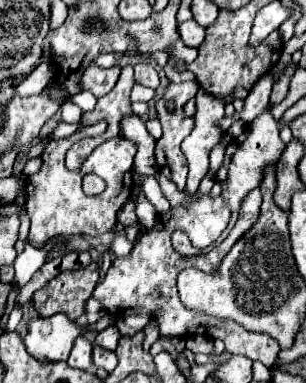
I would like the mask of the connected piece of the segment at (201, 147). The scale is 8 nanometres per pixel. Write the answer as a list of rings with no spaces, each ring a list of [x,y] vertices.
[[[204,89],[198,91],[196,105],[198,105],[198,111],[194,115],[196,127],[182,141],[182,151],[190,165],[184,193],[188,193],[192,197],[196,195],[196,179],[204,179],[208,173],[210,149],[214,145],[218,145],[218,141],[222,137],[222,131],[216,127],[216,121],[224,117],[224,103],[216,97],[212,97],[210,93],[206,93]]]

